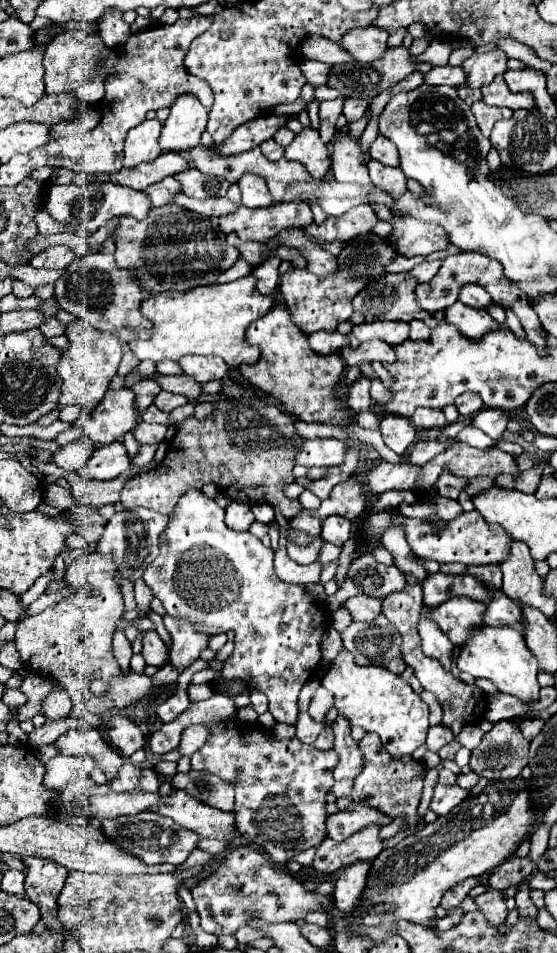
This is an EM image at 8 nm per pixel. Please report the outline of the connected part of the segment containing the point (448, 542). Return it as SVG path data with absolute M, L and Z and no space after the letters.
M389 511L373 513L367 517L363 541L365 543L379 541L383 531L389 529L393 523L399 523L403 527L407 543L417 557L433 559L437 563L463 563L463 565L497 563L497 561L503 561L503 553L507 553L507 541L511 541L511 537L507 537L499 525L487 525L487 521L481 517L479 511L461 513L457 519L445 523L445 527L439 529L437 533L433 531L431 521L419 521L419 519L411 519L411 517L405 517L401 513L389 513Z

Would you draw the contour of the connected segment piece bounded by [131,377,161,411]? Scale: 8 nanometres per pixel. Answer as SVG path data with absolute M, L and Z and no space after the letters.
M153 377L141 379L141 381L139 381L139 383L135 383L131 389L135 391L135 399L137 399L137 403L135 403L135 405L137 405L141 411L145 411L145 409L153 403L155 395L161 391L159 383L157 383Z

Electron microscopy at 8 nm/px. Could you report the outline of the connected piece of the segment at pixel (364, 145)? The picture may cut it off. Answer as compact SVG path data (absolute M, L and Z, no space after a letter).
M374 116L372 117L362 136L361 136L361 150L363 151L364 154L364 163L367 165L367 163L371 160L371 156L368 153L369 145L371 142L375 139L375 137L378 134L378 122L379 122L379 116Z

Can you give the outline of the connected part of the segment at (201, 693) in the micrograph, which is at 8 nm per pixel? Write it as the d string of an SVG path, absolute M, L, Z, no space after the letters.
M189 685L187 693L189 693L191 703L199 703L199 701L209 699L213 695L213 689L209 685Z

